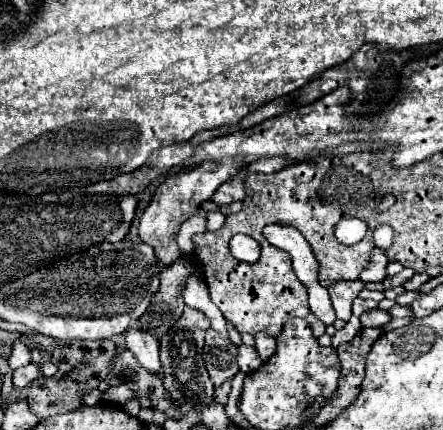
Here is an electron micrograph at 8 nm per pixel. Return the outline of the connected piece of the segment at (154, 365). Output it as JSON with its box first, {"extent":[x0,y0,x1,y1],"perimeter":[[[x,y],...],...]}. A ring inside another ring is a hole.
{"extent":[126,324,162,374],"perimeter":[[[138,324],[130,326],[126,334],[126,348],[136,356],[142,368],[146,368],[152,374],[160,374],[162,366],[158,360],[158,340],[150,334],[144,334]]]}

